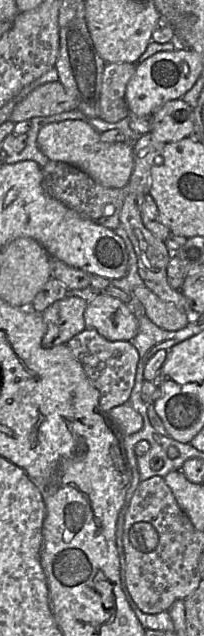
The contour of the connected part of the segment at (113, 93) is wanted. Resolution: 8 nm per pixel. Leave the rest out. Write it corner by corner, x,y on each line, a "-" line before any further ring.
106,63
100,90
99,119
114,123
129,116
125,92
135,70
136,65
131,63

